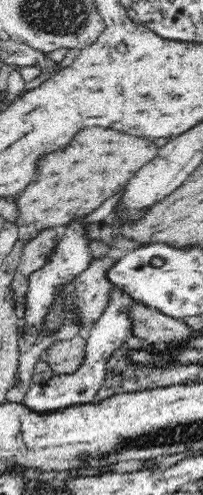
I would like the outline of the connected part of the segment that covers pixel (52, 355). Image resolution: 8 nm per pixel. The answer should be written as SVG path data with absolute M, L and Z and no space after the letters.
M78 334L74 340L58 340L49 347L45 362L59 377L78 371L85 356L86 340Z

